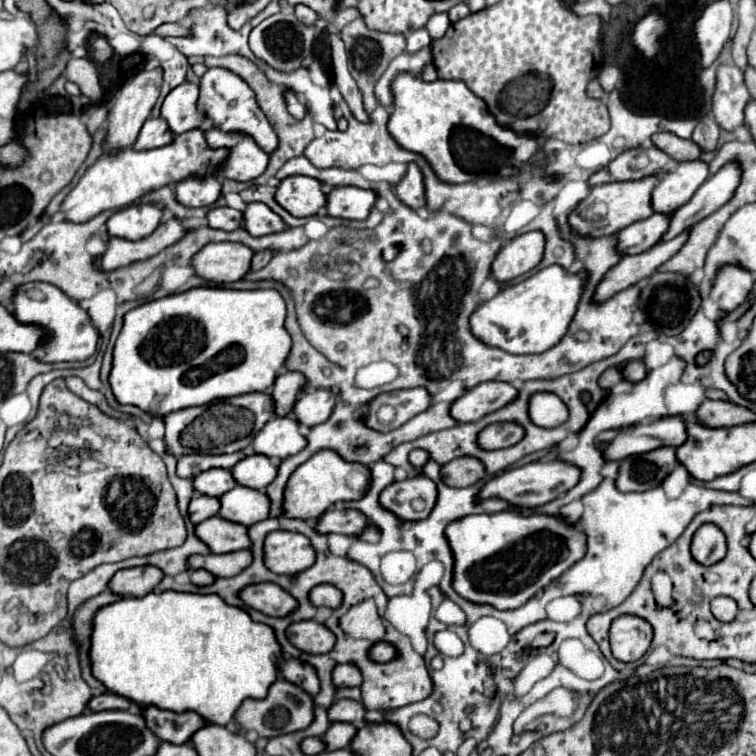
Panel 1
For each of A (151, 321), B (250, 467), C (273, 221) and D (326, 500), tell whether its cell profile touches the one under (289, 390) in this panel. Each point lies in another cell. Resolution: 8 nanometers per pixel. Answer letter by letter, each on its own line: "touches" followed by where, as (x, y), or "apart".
A: touches (275, 379)
B: apart
C: apart
D: apart

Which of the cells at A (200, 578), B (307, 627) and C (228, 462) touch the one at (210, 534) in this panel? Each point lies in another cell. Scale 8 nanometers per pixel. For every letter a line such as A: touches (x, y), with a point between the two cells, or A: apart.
A: apart
B: apart
C: apart

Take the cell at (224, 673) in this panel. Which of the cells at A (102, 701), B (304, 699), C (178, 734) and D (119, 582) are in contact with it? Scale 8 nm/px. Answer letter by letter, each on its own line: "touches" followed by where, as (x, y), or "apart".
A: touches (122, 695)
B: touches (254, 698)
C: touches (177, 712)
D: touches (139, 597)

